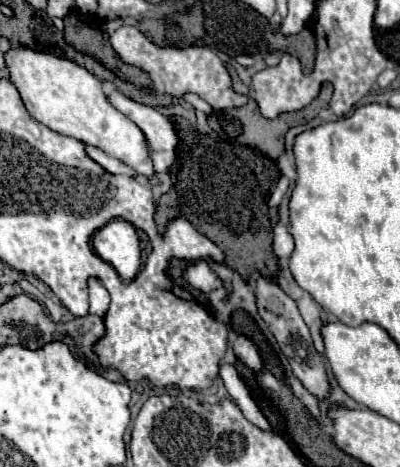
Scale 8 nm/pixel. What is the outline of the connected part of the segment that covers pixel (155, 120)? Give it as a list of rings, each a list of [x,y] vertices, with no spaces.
[[[113,91],[109,95],[109,101],[115,109],[123,111],[125,117],[137,123],[137,127],[145,133],[151,145],[151,159],[155,163],[155,173],[159,175],[169,171],[177,161],[177,147],[179,147],[179,135],[175,131],[175,123],[171,121],[171,117],[159,113],[155,107],[141,105],[119,91]]]

